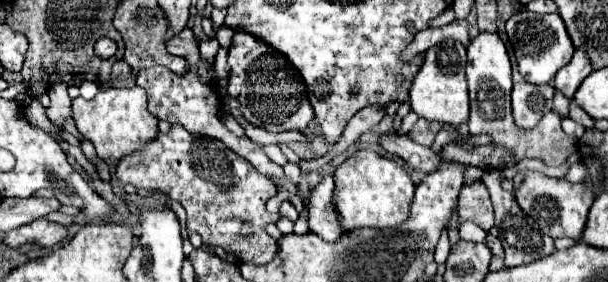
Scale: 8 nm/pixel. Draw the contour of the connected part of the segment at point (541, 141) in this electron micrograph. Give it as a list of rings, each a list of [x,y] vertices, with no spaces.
[[[481,32],[467,46],[467,82],[469,82],[469,100],[471,100],[471,118],[467,130],[471,134],[491,136],[491,144],[509,150],[515,158],[513,164],[519,164],[523,158],[539,158],[547,166],[563,164],[575,150],[577,140],[569,138],[561,130],[561,118],[555,112],[547,112],[533,130],[521,130],[515,126],[511,116],[511,62],[507,48],[497,34]]]

